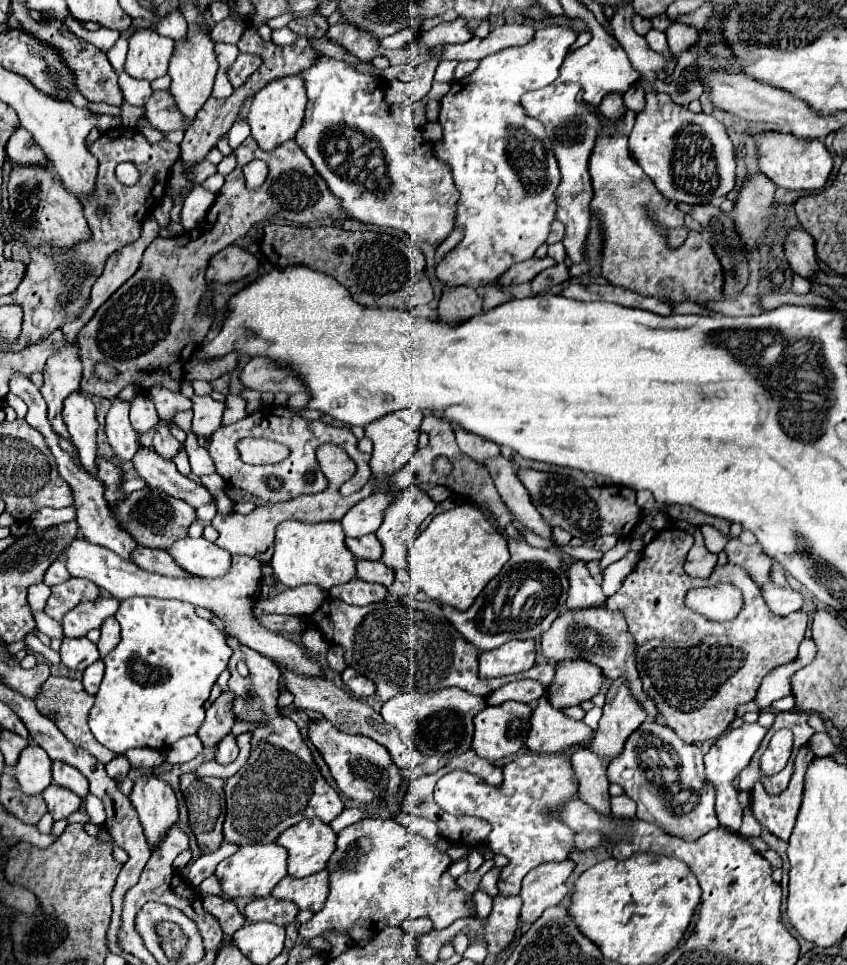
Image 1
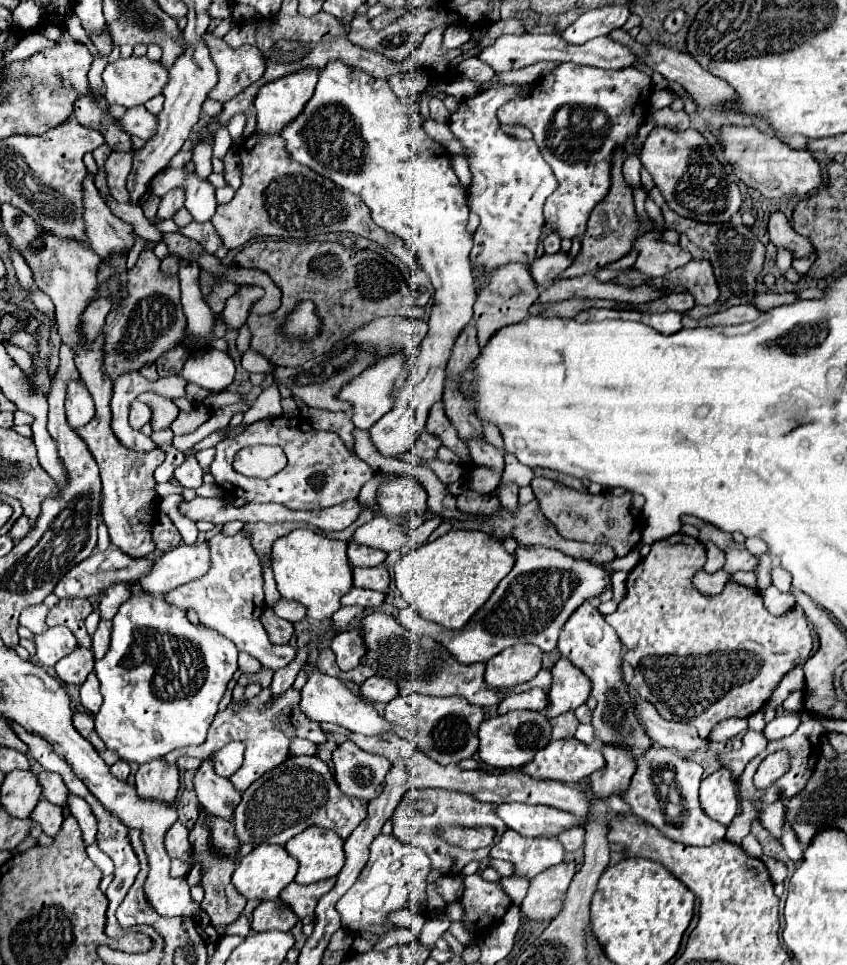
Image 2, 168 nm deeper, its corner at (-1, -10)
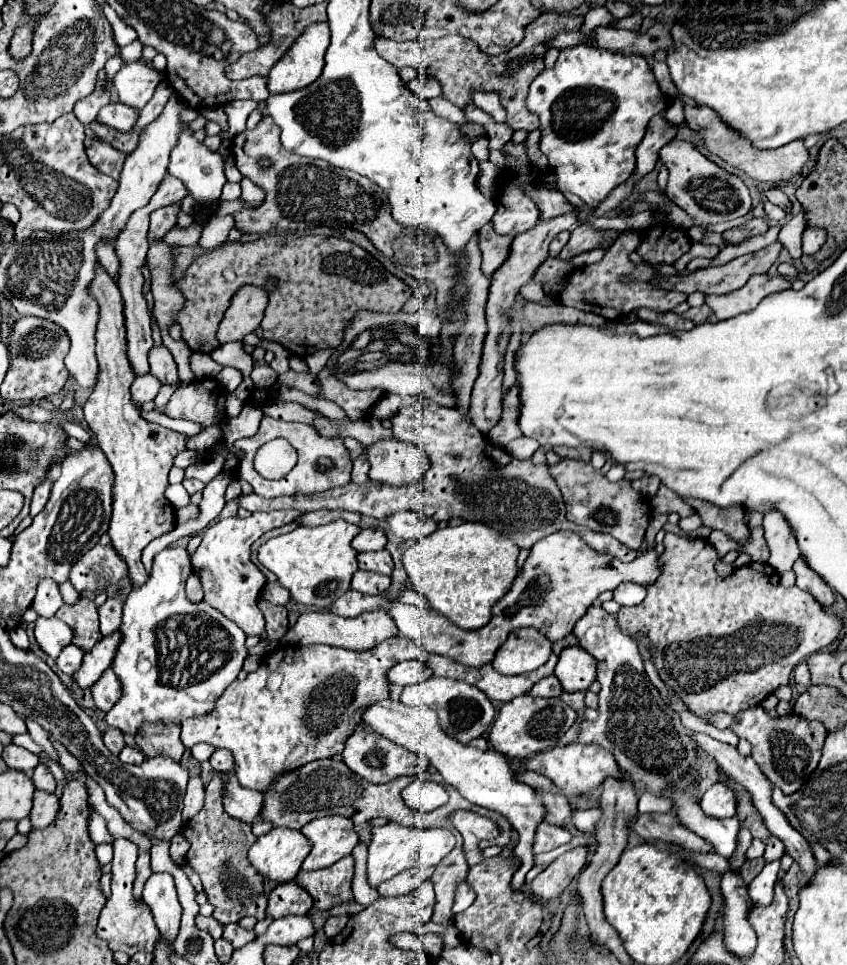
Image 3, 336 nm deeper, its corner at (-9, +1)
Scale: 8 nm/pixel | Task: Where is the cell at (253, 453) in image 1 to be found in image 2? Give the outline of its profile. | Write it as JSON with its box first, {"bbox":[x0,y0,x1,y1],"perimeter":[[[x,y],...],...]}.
{"bbox":[234,446,286,478],"perimeter":[[[252,446],[240,450],[234,460],[234,470],[252,478],[270,478],[286,466],[286,456],[278,446]]]}

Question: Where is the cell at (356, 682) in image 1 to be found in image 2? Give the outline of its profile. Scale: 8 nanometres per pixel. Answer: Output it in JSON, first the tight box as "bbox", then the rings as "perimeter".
{"bbox":[362,676,398,702],"perimeter":[[[372,676],[368,678],[362,686],[362,696],[370,702],[390,702],[392,698],[398,696],[398,686],[390,680],[390,678],[384,678],[384,676]]]}

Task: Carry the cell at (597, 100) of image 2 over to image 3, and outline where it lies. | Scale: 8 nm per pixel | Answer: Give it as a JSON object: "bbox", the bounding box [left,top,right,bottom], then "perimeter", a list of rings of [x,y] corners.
{"bbox":[526,45,670,203],"perimeter":[[[580,45],[580,47],[574,47],[574,49],[564,49],[564,51],[560,51],[556,65],[554,65],[552,69],[542,71],[542,73],[536,77],[536,81],[530,85],[526,105],[528,105],[528,109],[530,109],[532,113],[536,113],[538,119],[540,119],[540,131],[542,131],[540,151],[548,157],[548,165],[550,165],[550,169],[554,171],[554,179],[556,179],[558,191],[562,191],[562,193],[574,193],[574,195],[578,195],[584,203],[602,203],[602,201],[606,199],[606,195],[608,195],[618,183],[624,183],[624,181],[630,177],[630,173],[634,171],[634,167],[636,167],[634,151],[636,151],[636,147],[640,145],[640,141],[642,141],[642,137],[644,137],[644,133],[646,133],[648,121],[650,121],[650,117],[654,117],[656,113],[660,113],[660,111],[664,111],[666,107],[670,107],[670,99],[666,99],[666,95],[660,91],[658,81],[656,81],[656,77],[654,77],[654,73],[652,73],[650,65],[646,63],[646,59],[642,59],[642,57],[622,57],[622,55],[618,55],[618,53],[606,53],[606,51],[602,51],[602,49],[586,49],[584,45]]]}

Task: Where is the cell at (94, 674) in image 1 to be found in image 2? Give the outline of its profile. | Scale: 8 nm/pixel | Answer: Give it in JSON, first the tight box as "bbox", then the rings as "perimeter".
{"bbox":[80,672,102,714],"perimeter":[[[94,672],[86,678],[86,682],[80,686],[80,704],[86,712],[96,714],[102,706],[102,694],[100,694],[100,682],[94,676]]]}

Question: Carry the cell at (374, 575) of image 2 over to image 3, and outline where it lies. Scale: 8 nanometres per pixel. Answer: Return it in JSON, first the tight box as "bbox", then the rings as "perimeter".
{"bbox":[358,551,394,575],"perimeter":[[[374,551],[374,553],[358,553],[358,563],[362,571],[372,571],[380,575],[392,575],[394,563],[390,553],[384,551]]]}

